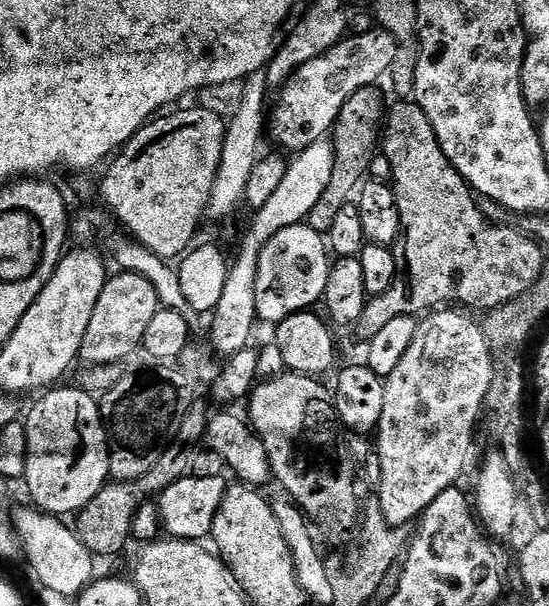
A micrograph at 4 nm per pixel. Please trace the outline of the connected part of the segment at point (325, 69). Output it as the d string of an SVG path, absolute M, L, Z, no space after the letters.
M381 29L350 35L328 49L328 53L305 63L289 81L290 95L283 97L282 104L274 111L274 120L269 120L269 134L274 134L275 141L283 143L290 153L323 142L333 132L344 103L357 90L375 86L379 82L377 79L389 72L393 63L390 60L392 40L392 34Z

